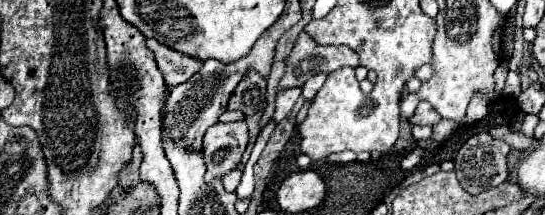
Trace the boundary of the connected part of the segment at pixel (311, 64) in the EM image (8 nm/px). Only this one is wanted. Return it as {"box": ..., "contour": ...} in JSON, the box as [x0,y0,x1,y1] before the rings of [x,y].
{"box":[277,32,359,90],"contour":[[[301,32],[297,36],[297,42],[291,54],[287,56],[287,68],[277,88],[279,90],[301,88],[313,74],[319,74],[319,72],[331,74],[333,70],[343,66],[353,66],[353,68],[359,66],[359,56],[355,56],[351,48],[319,46],[311,40],[311,36]]]}

